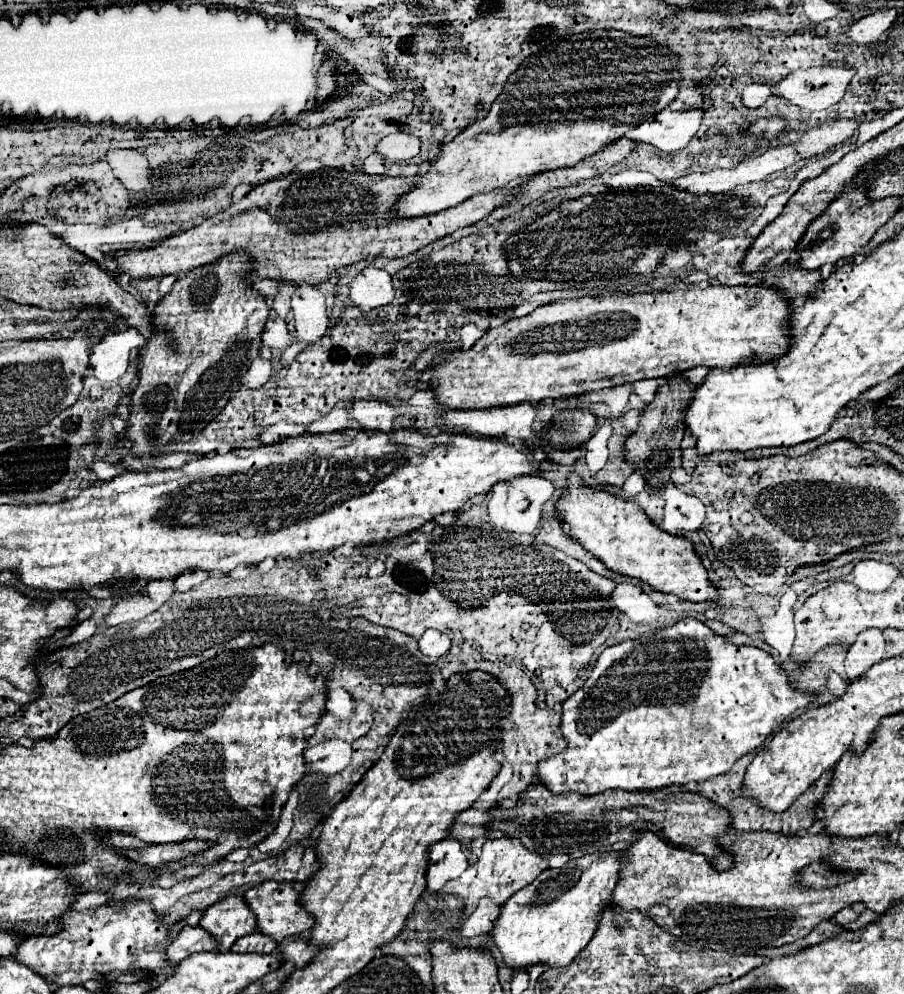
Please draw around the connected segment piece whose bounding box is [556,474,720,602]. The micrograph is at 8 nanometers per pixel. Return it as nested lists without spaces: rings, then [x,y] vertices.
[[[570,474],[566,492],[556,502],[556,510],[566,536],[602,560],[608,570],[638,578],[652,590],[676,594],[678,598],[690,602],[716,600],[720,594],[720,590],[708,580],[702,560],[692,550],[690,540],[672,536],[658,528],[638,504],[606,490],[594,490],[586,486],[578,474]]]

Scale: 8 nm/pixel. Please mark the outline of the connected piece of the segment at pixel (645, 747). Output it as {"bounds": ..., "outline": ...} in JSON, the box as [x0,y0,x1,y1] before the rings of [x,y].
{"bounds":[534,618,816,796],"outline":[[[684,618],[670,628],[656,628],[656,630],[650,630],[650,634],[644,634],[640,638],[614,644],[598,656],[590,678],[584,682],[584,686],[578,692],[574,692],[562,704],[564,710],[562,710],[562,726],[560,728],[562,728],[564,738],[568,742],[566,750],[560,752],[558,756],[552,756],[552,758],[540,762],[538,774],[534,780],[542,782],[546,788],[550,788],[556,794],[576,792],[576,794],[586,794],[586,796],[600,794],[608,788],[632,792],[632,790],[660,790],[660,788],[668,788],[668,786],[684,786],[690,782],[704,782],[708,778],[726,774],[738,758],[760,748],[764,744],[764,740],[772,732],[776,732],[782,722],[786,722],[798,708],[800,710],[806,708],[810,702],[814,702],[814,698],[816,698],[816,694],[794,690],[786,672],[782,670],[782,666],[768,652],[764,652],[760,648],[752,648],[752,646],[736,646],[730,640],[726,640],[724,636],[710,630],[704,622],[700,622],[696,618]]]}

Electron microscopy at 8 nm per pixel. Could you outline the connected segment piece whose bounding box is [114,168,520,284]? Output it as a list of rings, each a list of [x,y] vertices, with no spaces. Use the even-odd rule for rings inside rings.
[[[320,168],[316,172],[298,172],[298,174],[288,174],[274,178],[262,186],[256,186],[250,190],[250,194],[240,200],[238,204],[232,204],[224,212],[204,220],[202,224],[180,232],[178,236],[172,236],[164,240],[160,246],[144,252],[130,252],[124,256],[114,256],[118,270],[130,274],[132,278],[154,278],[154,276],[184,276],[190,270],[204,266],[208,262],[218,260],[224,254],[230,254],[234,250],[244,250],[254,262],[254,272],[250,272],[250,280],[262,280],[262,278],[276,278],[284,280],[288,284],[320,284],[330,280],[338,268],[370,260],[374,256],[386,256],[386,258],[398,258],[398,256],[408,256],[464,226],[472,226],[478,220],[486,218],[492,210],[500,206],[508,206],[520,190],[510,190],[502,188],[496,192],[488,194],[474,194],[460,206],[436,212],[436,214],[426,214],[418,218],[392,218],[392,208],[396,206],[396,198],[404,196],[406,190],[414,186],[412,176],[404,178],[390,178],[390,176],[370,176],[362,172],[344,172],[340,168]]]

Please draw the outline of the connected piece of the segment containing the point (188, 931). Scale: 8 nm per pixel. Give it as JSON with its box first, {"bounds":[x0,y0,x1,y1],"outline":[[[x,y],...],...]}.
{"bounds":[166,926,218,964],"outline":[[[184,926],[166,952],[168,952],[168,958],[174,964],[178,964],[196,952],[212,952],[212,950],[218,950],[216,940],[204,928]]]}

